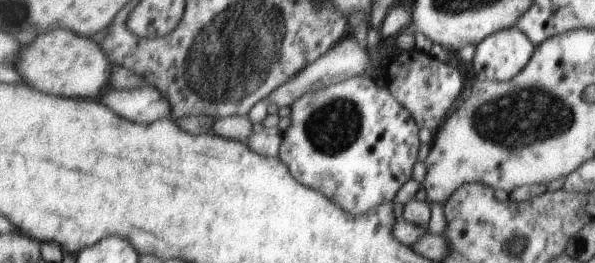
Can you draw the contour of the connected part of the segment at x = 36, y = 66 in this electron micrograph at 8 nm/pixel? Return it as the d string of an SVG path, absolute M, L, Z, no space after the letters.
M57 28L47 34L41 34L29 46L25 46L17 66L25 82L35 90L39 88L41 92L67 98L97 98L109 86L113 68L117 64L92 38L81 38L73 30Z

